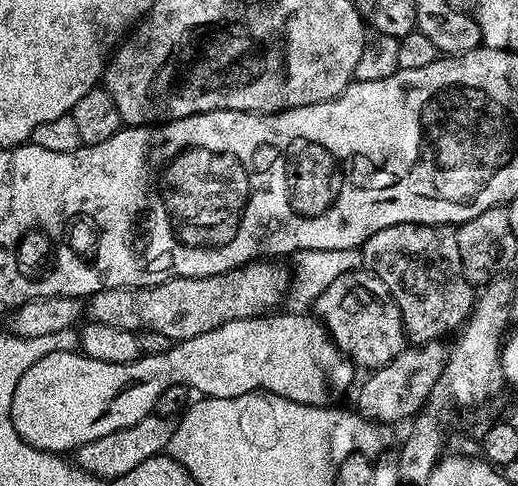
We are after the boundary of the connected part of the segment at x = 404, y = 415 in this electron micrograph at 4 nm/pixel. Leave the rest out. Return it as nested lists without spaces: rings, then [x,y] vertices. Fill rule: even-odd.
[[[440,340],[407,347],[400,355],[396,355],[396,359],[392,359],[392,363],[373,370],[358,393],[357,412],[369,417],[371,421],[383,423],[409,422],[417,417],[429,402],[430,393],[444,371],[446,360],[450,358],[450,349],[446,344],[445,340]]]

